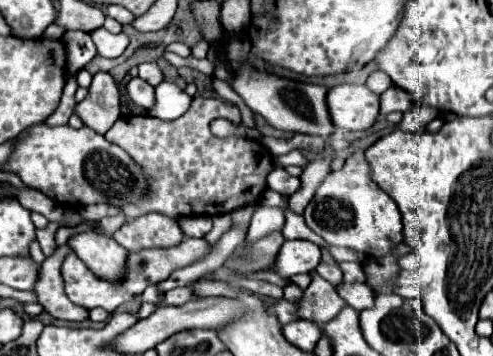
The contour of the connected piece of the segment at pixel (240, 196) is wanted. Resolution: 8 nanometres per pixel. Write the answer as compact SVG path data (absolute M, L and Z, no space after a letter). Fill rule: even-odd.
M195 96L195 100L191 100L191 108L181 118L171 122L153 116L121 116L115 122L115 126L105 134L107 140L121 146L139 164L139 168L149 180L149 188L139 202L123 204L123 212L129 220L149 212L159 212L169 218L219 216L229 214L247 204L257 204L261 200L263 192L267 190L267 174L273 170L273 156L257 140L243 136L217 138L215 134L211 134L211 122L217 118L225 118L235 126L241 124L241 114L235 106L225 104L219 98L201 98L201 96Z

